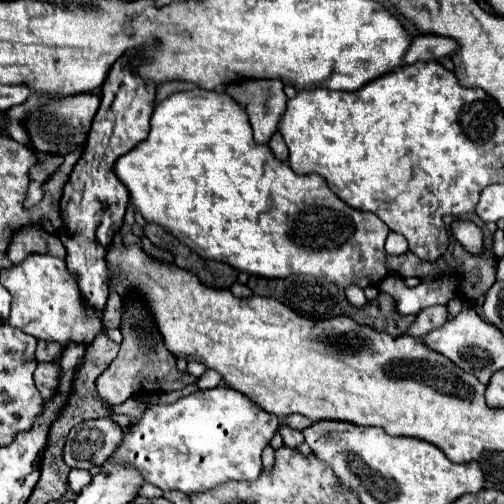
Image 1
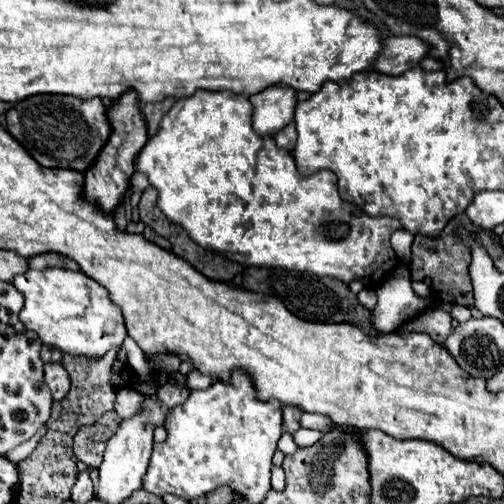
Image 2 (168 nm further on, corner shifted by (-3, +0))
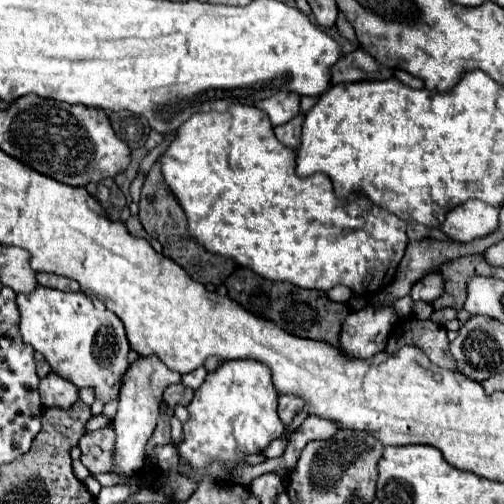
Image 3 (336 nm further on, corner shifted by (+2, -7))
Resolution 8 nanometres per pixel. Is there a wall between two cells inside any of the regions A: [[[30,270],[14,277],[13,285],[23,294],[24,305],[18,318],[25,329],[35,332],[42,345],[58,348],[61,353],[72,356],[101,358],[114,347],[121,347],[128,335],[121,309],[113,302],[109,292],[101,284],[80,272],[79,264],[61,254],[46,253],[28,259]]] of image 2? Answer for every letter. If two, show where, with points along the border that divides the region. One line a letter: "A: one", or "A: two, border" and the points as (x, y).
A: two, border (30, 269), (62, 267), (79, 271)

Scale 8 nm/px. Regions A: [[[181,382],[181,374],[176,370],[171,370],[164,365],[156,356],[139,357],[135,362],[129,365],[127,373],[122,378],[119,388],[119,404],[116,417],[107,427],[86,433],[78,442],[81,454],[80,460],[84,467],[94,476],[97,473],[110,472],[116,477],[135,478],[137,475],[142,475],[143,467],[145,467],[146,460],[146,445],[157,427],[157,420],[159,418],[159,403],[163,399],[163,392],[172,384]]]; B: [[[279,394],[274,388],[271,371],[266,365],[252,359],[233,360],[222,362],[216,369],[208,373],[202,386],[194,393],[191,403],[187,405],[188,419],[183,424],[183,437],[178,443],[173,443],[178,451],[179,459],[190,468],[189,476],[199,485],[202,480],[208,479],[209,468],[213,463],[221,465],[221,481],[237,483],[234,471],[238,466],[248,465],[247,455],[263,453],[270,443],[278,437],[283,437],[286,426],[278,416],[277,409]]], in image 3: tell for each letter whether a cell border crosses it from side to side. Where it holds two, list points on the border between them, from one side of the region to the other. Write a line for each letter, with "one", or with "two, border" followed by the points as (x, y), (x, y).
A: two, border (111, 424), (110, 426), (114, 432), (114, 445), (112, 466), (109, 471)
B: one

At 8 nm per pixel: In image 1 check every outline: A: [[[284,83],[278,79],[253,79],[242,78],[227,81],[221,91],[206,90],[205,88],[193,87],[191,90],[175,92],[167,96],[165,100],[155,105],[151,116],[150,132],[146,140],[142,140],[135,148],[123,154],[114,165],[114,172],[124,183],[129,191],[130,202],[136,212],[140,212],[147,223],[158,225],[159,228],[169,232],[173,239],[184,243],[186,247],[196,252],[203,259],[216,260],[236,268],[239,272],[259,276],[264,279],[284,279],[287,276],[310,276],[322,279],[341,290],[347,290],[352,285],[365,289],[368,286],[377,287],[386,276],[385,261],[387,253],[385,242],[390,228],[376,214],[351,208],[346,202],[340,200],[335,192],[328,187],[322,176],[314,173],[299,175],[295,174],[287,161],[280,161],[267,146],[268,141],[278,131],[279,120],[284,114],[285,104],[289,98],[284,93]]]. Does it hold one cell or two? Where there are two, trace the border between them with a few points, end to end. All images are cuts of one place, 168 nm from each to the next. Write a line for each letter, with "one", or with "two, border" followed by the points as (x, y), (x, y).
A: two, border (222, 89), (247, 114), (252, 128), (253, 139), (257, 143), (266, 145)

